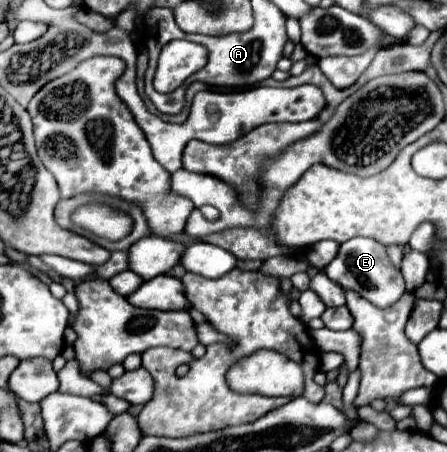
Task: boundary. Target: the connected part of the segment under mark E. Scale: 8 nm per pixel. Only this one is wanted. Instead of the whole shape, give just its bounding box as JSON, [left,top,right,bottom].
[327,238,405,308]

